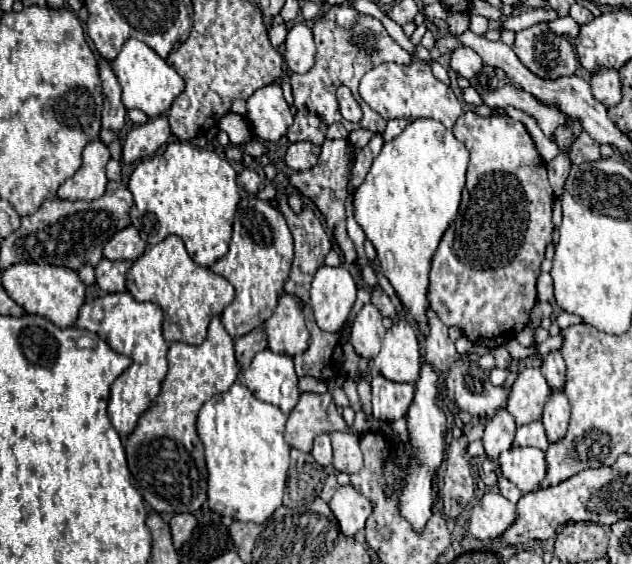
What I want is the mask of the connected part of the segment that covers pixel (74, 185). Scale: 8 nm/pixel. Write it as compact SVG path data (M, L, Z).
M95 139L87 143L83 149L81 169L59 187L57 197L73 199L73 201L99 199L105 193L105 185L107 185L107 177L105 177L107 161L109 161L109 147L103 141Z

